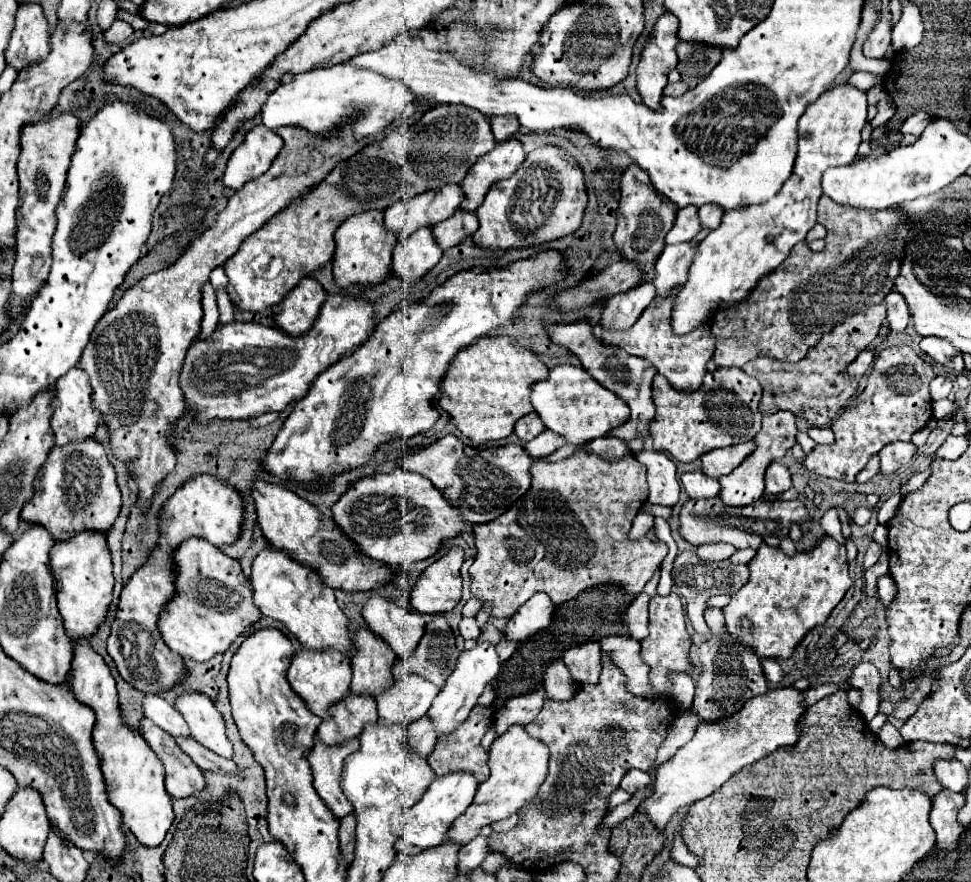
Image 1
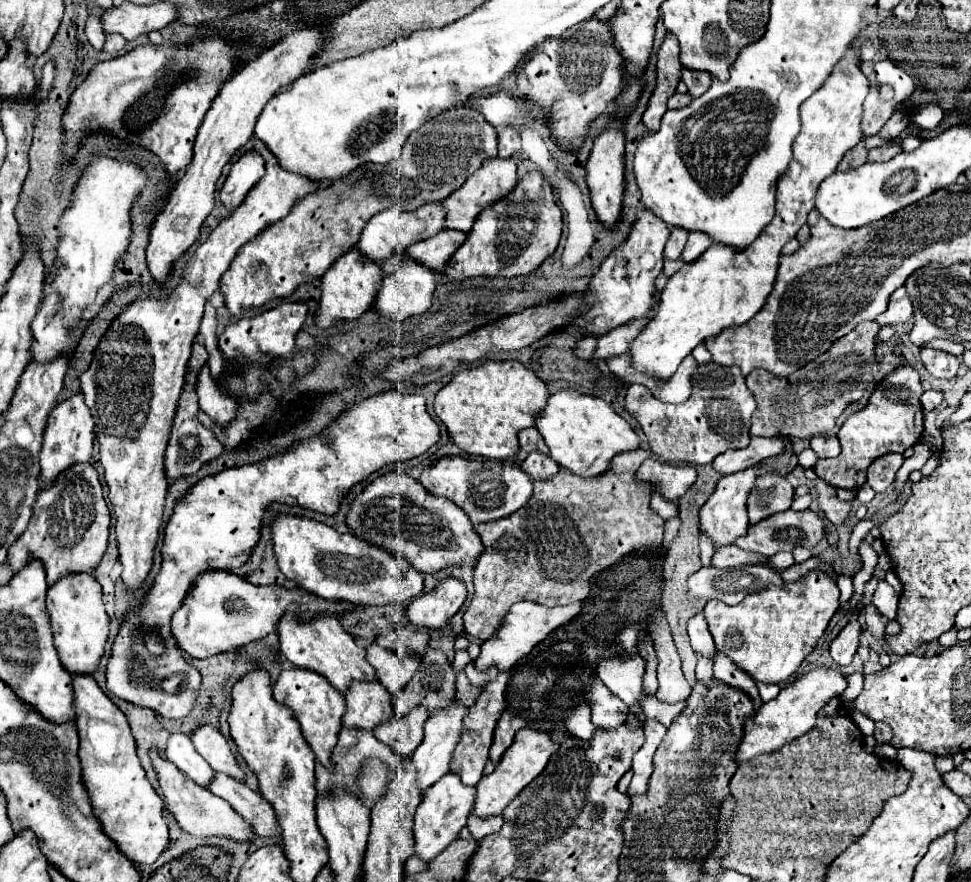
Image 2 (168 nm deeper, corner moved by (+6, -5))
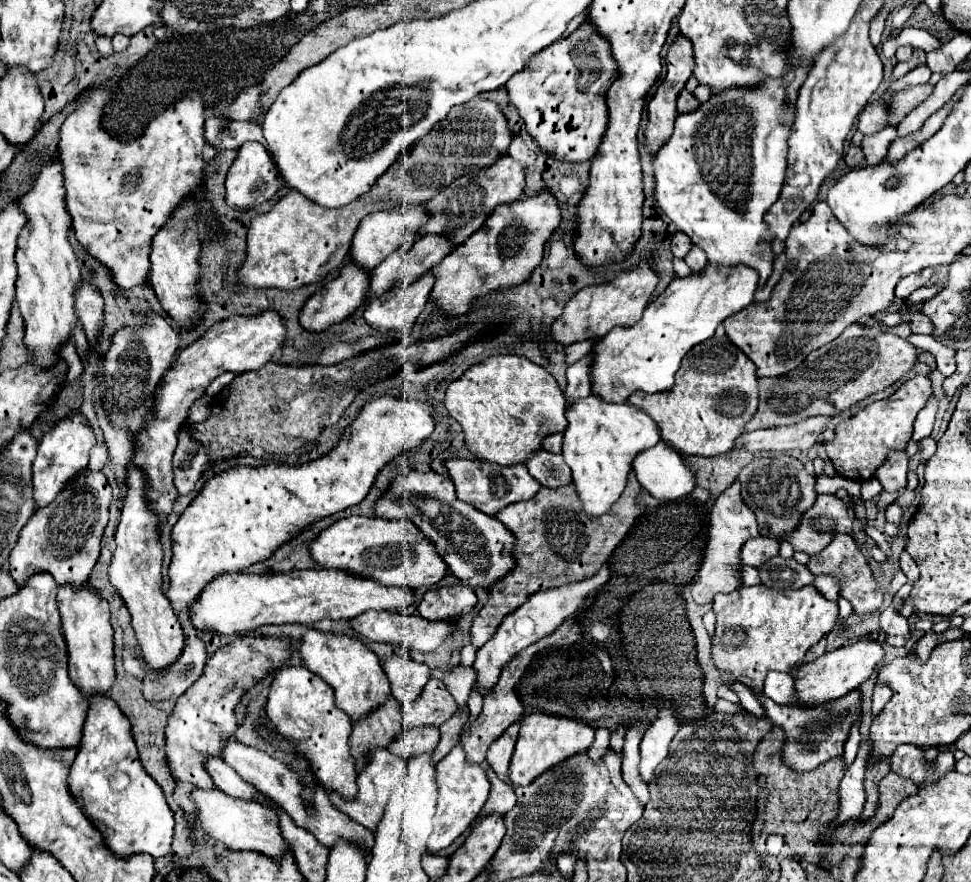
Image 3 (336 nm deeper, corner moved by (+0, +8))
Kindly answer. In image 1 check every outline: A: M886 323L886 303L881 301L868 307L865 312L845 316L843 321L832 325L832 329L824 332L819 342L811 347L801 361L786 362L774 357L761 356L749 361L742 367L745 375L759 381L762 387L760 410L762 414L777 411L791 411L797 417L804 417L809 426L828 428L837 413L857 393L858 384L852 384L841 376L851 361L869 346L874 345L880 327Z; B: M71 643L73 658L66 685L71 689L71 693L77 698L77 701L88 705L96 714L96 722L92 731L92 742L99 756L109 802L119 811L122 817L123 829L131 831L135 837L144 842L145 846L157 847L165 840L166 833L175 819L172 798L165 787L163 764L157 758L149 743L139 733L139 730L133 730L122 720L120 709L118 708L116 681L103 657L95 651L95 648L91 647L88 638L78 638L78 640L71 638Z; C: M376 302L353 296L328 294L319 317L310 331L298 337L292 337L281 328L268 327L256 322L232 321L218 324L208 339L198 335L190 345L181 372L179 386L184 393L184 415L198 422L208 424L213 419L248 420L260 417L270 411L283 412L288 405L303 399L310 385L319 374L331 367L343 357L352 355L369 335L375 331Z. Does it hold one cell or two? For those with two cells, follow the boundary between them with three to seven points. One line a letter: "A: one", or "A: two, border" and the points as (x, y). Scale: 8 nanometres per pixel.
A: one
B: one
C: one

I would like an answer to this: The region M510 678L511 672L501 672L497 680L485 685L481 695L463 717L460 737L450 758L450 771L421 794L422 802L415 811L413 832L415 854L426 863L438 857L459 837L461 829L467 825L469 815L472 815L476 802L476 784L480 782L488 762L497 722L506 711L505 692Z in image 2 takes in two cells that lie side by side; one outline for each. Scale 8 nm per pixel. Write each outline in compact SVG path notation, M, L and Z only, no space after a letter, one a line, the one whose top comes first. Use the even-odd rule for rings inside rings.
M505 671L501 672L494 682L489 681L463 717L460 737L450 758L450 771L459 776L464 786L476 787L481 780L486 762L488 762L497 722L506 711L505 692L510 678L512 678L511 672Z
M449 771L434 786L426 789L421 797L422 802L415 811L413 824L415 854L430 863L459 837L461 829L467 825L476 802L476 787L464 786L459 776Z

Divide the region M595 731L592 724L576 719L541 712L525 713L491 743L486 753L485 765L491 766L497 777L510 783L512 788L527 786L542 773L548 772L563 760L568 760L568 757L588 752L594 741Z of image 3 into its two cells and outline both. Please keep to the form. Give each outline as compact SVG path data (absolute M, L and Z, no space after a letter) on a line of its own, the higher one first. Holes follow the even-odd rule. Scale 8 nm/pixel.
M530 712L522 716L521 726L517 736L508 768L508 783L512 788L527 786L533 779L568 757L576 753L588 752L594 741L596 728L592 724L582 723L576 719L547 715L541 712Z
M518 718L518 721L512 723L501 737L491 743L486 753L485 765L491 766L501 781L508 782L509 762L515 750L521 721L522 718Z

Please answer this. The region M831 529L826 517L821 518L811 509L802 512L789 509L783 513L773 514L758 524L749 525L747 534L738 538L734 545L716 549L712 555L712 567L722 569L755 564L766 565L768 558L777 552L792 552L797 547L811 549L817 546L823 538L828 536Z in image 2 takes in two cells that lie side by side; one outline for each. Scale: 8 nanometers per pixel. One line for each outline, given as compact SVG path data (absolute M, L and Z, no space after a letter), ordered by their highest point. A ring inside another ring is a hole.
M789 509L783 513L773 514L766 520L758 522L758 524L749 525L747 534L738 538L734 546L742 548L742 550L758 552L758 554L763 554L768 559L770 556L777 554L777 552L792 552L797 547L811 549L817 546L823 538L826 538L831 529L826 517L821 518L811 509L806 509L802 512Z
M734 545L716 549L712 555L712 567L720 569L755 564L766 565L766 563L768 563L768 559L763 554L742 550Z

